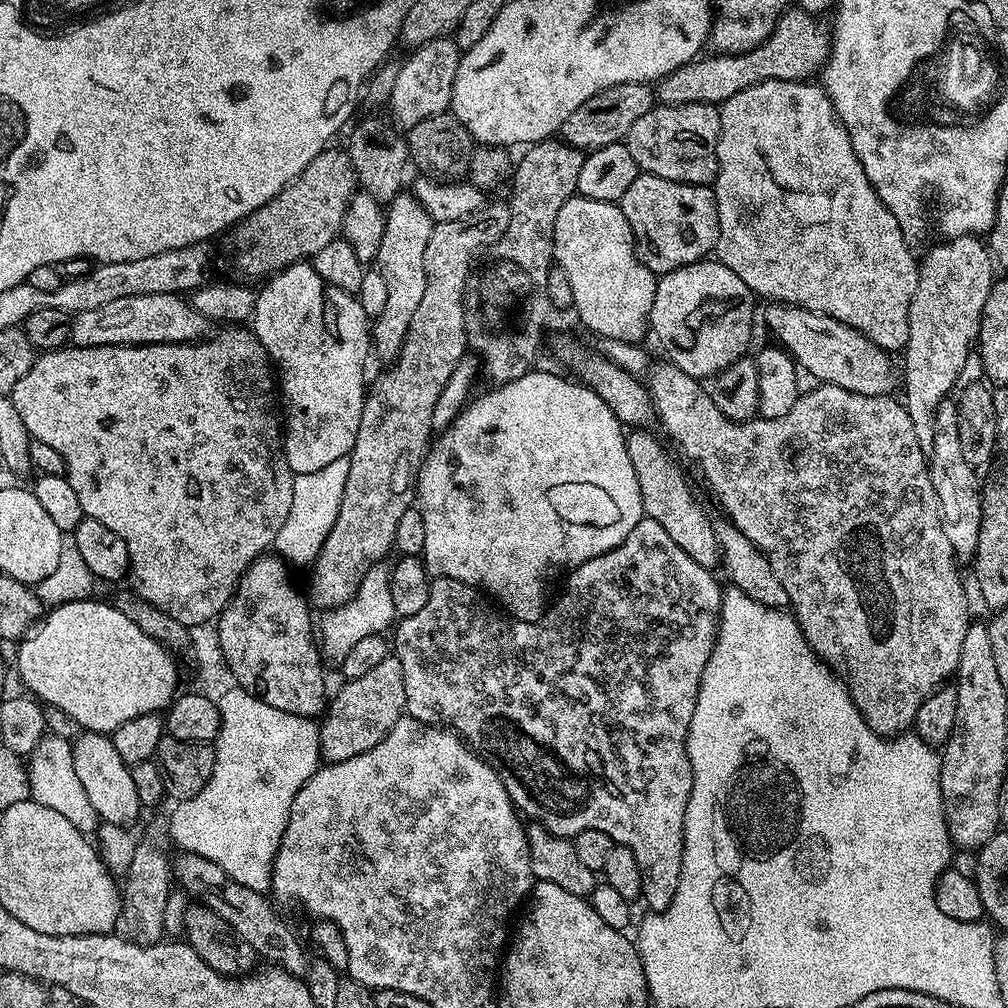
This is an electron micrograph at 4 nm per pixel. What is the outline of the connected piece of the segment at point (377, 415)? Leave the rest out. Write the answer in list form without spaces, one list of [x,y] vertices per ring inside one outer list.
[[[488,202],[472,213],[464,226],[468,228],[461,232],[456,232],[457,222],[442,222],[433,227],[430,242],[426,242],[426,291],[422,293],[422,302],[418,310],[414,310],[414,319],[410,321],[410,330],[398,363],[373,388],[371,385],[370,394],[364,397],[362,422],[358,422],[358,434],[350,453],[350,475],[346,477],[346,490],[342,490],[342,506],[338,506],[338,518],[330,534],[326,534],[322,550],[310,565],[312,581],[308,584],[307,595],[317,609],[335,609],[350,603],[363,586],[367,572],[377,567],[388,551],[393,551],[394,530],[398,527],[402,514],[406,514],[406,510],[413,507],[414,497],[417,495],[416,480],[420,476],[420,467],[424,464],[434,436],[431,430],[434,405],[446,387],[446,382],[450,382],[450,374],[454,374],[458,362],[465,359],[469,351],[468,339],[464,333],[464,286],[470,275],[468,259],[479,248],[491,249],[510,226],[511,217],[512,210],[507,203]]]

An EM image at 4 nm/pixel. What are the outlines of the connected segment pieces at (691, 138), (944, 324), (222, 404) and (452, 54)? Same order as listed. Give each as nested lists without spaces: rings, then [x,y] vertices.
[[[683,104],[673,108],[654,106],[634,126],[626,143],[641,173],[683,184],[711,185],[716,179],[716,143],[720,133],[720,109],[715,104]]]
[[[956,236],[945,239],[934,247],[920,262],[918,288],[912,296],[908,307],[908,340],[903,351],[904,376],[902,372],[902,395],[910,422],[914,425],[918,446],[921,447],[924,460],[931,461],[934,454],[934,438],[936,437],[937,408],[958,378],[964,373],[966,358],[974,350],[979,339],[982,307],[986,304],[986,297],[995,281],[994,258],[989,247],[979,241],[979,237]]]
[[[224,326],[219,329],[221,332],[217,336],[209,335],[207,338],[201,338],[190,344],[111,344],[110,346],[98,346],[97,348],[77,348],[75,346],[65,346],[56,348],[52,352],[40,352],[36,361],[18,378],[14,390],[10,393],[14,402],[14,410],[18,410],[19,417],[22,418],[22,426],[27,430],[29,437],[38,442],[46,442],[46,446],[56,450],[61,455],[64,463],[64,472],[68,477],[70,486],[74,494],[78,494],[78,502],[82,505],[85,517],[94,522],[102,522],[106,530],[114,530],[118,538],[122,538],[128,544],[128,575],[126,577],[131,591],[142,597],[158,610],[165,611],[172,618],[190,628],[199,624],[213,623],[219,617],[220,613],[227,608],[228,603],[232,601],[232,596],[236,593],[236,588],[244,576],[244,572],[253,564],[258,557],[265,555],[275,545],[278,538],[278,530],[282,530],[286,523],[286,517],[290,514],[290,502],[294,502],[294,474],[284,457],[284,442],[282,439],[282,420],[276,417],[276,400],[278,404],[278,384],[274,379],[274,365],[268,358],[268,352],[262,346],[260,339],[256,337],[255,332],[244,326]]]
[[[439,36],[430,42],[419,45],[412,57],[404,60],[402,70],[398,70],[398,78],[394,82],[394,94],[390,108],[396,111],[395,119],[404,126],[422,122],[422,118],[430,118],[434,114],[442,114],[452,107],[452,87],[458,74],[458,66],[462,55],[461,48],[455,39]]]

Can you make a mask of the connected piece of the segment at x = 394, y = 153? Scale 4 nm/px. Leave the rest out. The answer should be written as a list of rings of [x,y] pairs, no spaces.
[[[368,116],[365,120],[358,120],[355,121],[356,129],[348,140],[346,151],[348,157],[352,159],[353,166],[356,167],[359,187],[369,192],[375,200],[390,202],[405,191],[406,181],[409,179],[408,141],[402,132],[399,132],[401,129],[392,128],[393,121],[391,119],[388,121],[384,116]]]

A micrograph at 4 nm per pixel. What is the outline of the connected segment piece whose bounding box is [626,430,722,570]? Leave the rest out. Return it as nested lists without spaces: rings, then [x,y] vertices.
[[[642,430],[627,433],[626,450],[630,454],[630,466],[634,466],[634,478],[638,478],[645,517],[658,522],[658,526],[662,526],[662,530],[666,530],[666,534],[670,534],[670,538],[674,538],[674,542],[678,542],[698,566],[715,569],[715,564],[717,567],[721,563],[722,553],[716,543],[713,521],[708,521],[703,506],[696,501],[683,470],[676,465],[677,457],[672,457],[664,449],[665,441],[660,441],[652,432],[638,431]]]

